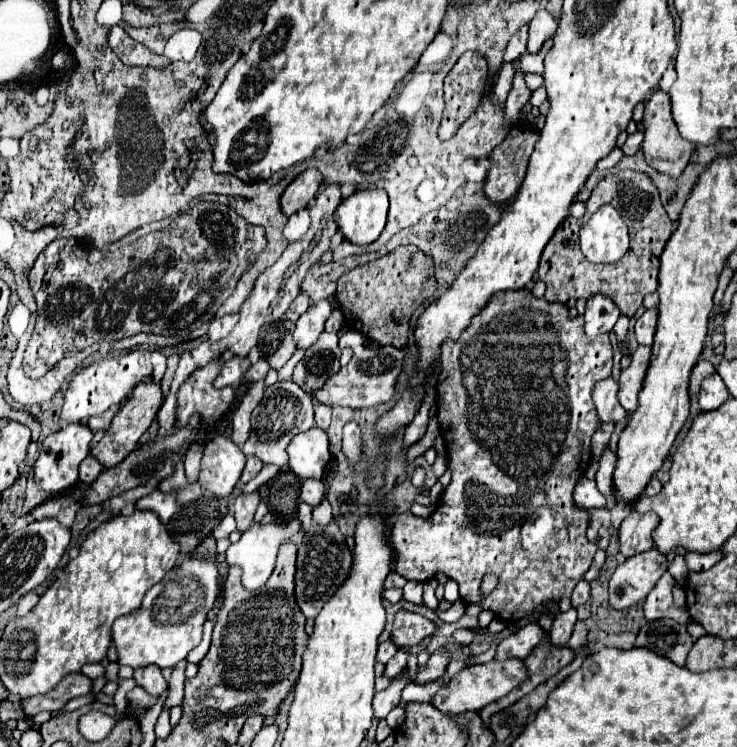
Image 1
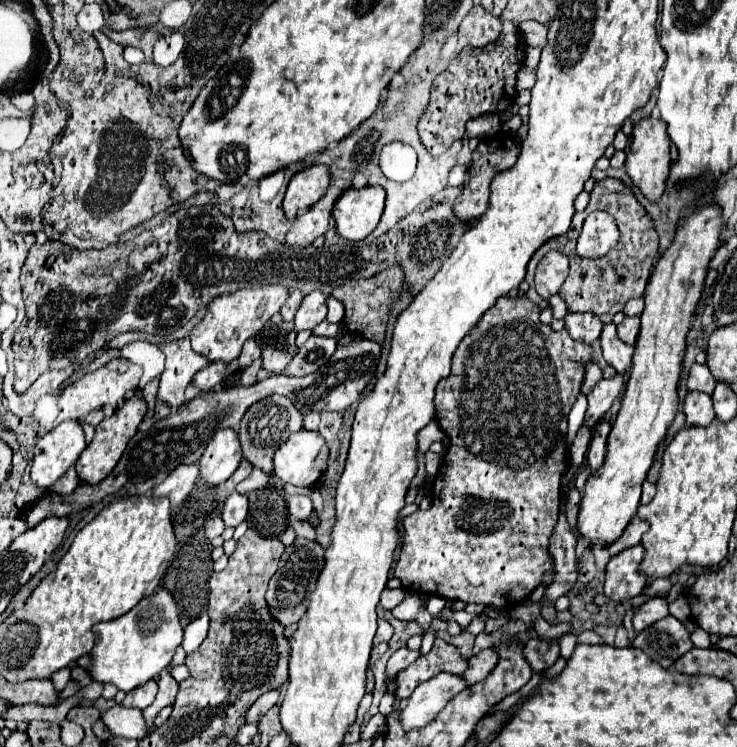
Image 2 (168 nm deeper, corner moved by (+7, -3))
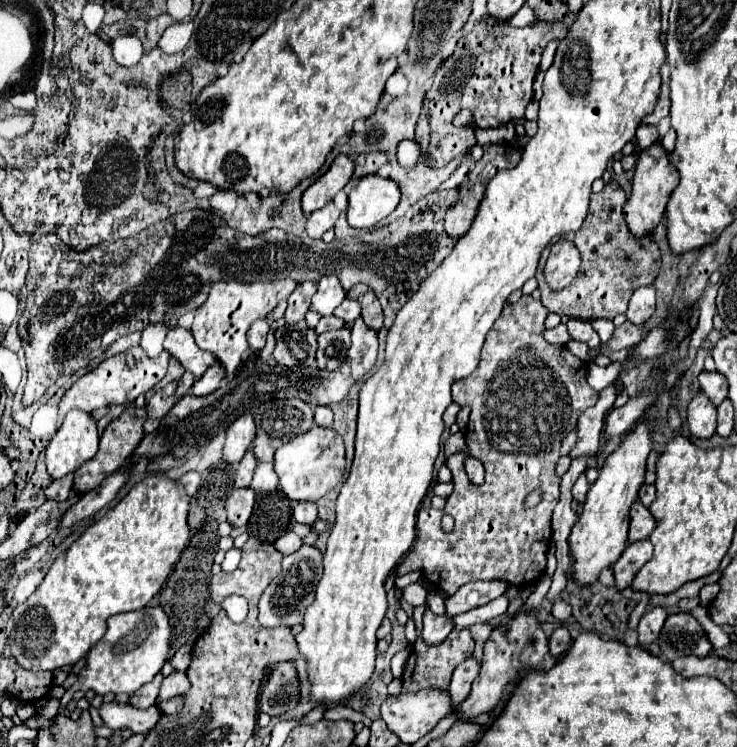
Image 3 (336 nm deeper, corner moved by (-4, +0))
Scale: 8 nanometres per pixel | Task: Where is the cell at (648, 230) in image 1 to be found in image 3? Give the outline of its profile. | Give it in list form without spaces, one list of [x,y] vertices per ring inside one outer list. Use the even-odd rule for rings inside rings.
[[[615,180],[605,184],[605,188],[599,194],[591,196],[589,214],[583,226],[577,232],[573,232],[573,244],[579,248],[583,262],[579,274],[565,290],[553,292],[547,286],[543,278],[543,264],[547,256],[545,254],[541,256],[537,268],[537,280],[541,290],[541,302],[549,312],[555,312],[559,316],[567,314],[571,318],[585,318],[585,320],[597,320],[597,318],[613,320],[617,314],[627,312],[627,302],[637,288],[655,282],[661,268],[659,246],[651,234],[645,234],[641,238],[631,234],[623,216],[625,202],[627,194]]]

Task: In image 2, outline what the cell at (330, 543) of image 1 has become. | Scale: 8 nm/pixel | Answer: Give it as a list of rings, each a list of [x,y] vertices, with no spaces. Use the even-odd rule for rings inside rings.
[[[296,537],[296,541],[284,549],[278,571],[270,579],[268,591],[266,591],[268,609],[278,623],[282,623],[286,627],[286,625],[300,621],[300,617],[304,615],[304,609],[308,607],[308,595],[316,587],[316,577],[318,577],[322,565],[324,565],[324,549],[316,541]]]

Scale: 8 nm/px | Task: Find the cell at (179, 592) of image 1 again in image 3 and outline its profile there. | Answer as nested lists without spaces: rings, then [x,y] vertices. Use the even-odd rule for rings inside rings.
[[[161,606],[155,608],[141,608],[133,612],[123,612],[115,614],[107,620],[107,634],[97,642],[89,654],[87,654],[87,664],[79,672],[79,680],[63,694],[61,704],[67,706],[77,690],[93,690],[95,694],[133,694],[139,690],[143,684],[151,682],[157,672],[161,672],[163,664],[169,662],[171,650],[173,650],[173,634],[171,634],[171,624]]]

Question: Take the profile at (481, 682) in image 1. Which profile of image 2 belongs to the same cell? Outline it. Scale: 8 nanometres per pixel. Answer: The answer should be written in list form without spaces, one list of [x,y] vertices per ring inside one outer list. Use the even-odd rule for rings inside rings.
[[[440,673],[430,681],[420,683],[410,695],[408,703],[400,709],[400,723],[404,731],[426,727],[436,719],[436,715],[452,701],[456,693],[468,685],[452,673]]]

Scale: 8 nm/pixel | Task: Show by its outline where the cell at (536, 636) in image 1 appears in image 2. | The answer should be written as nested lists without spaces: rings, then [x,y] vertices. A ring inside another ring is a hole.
[[[482,649],[474,657],[468,659],[468,669],[460,675],[466,683],[474,685],[476,681],[482,681],[494,667],[496,667],[498,655],[494,649]]]

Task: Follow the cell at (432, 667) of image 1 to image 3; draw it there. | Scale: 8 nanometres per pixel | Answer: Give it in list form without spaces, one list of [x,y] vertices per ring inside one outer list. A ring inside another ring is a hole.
[[[425,605],[414,609],[413,620],[416,626],[417,640],[413,646],[413,653],[409,656],[407,664],[405,664],[405,672],[403,672],[403,690],[405,692],[417,692],[423,688],[441,688],[447,690],[449,680],[453,670],[473,654],[473,638],[469,634],[469,630],[461,630],[461,632],[451,632],[447,636],[445,642],[441,642],[439,646],[427,646],[421,638],[422,618],[425,611]],[[415,674],[421,682],[415,682]]]

